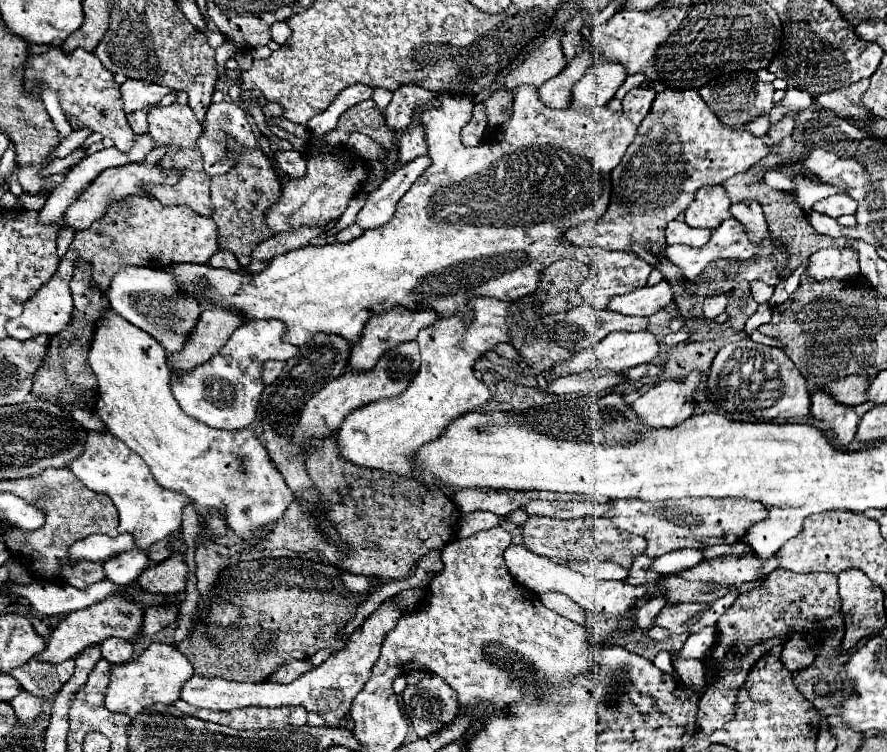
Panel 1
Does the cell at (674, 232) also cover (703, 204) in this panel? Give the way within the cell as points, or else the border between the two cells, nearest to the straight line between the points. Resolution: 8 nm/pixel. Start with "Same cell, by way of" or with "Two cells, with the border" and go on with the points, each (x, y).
Two cells, with the border (685, 221), (686, 224), (688, 224), (688, 226), (693, 226), (694, 228), (702, 227), (713, 229)

